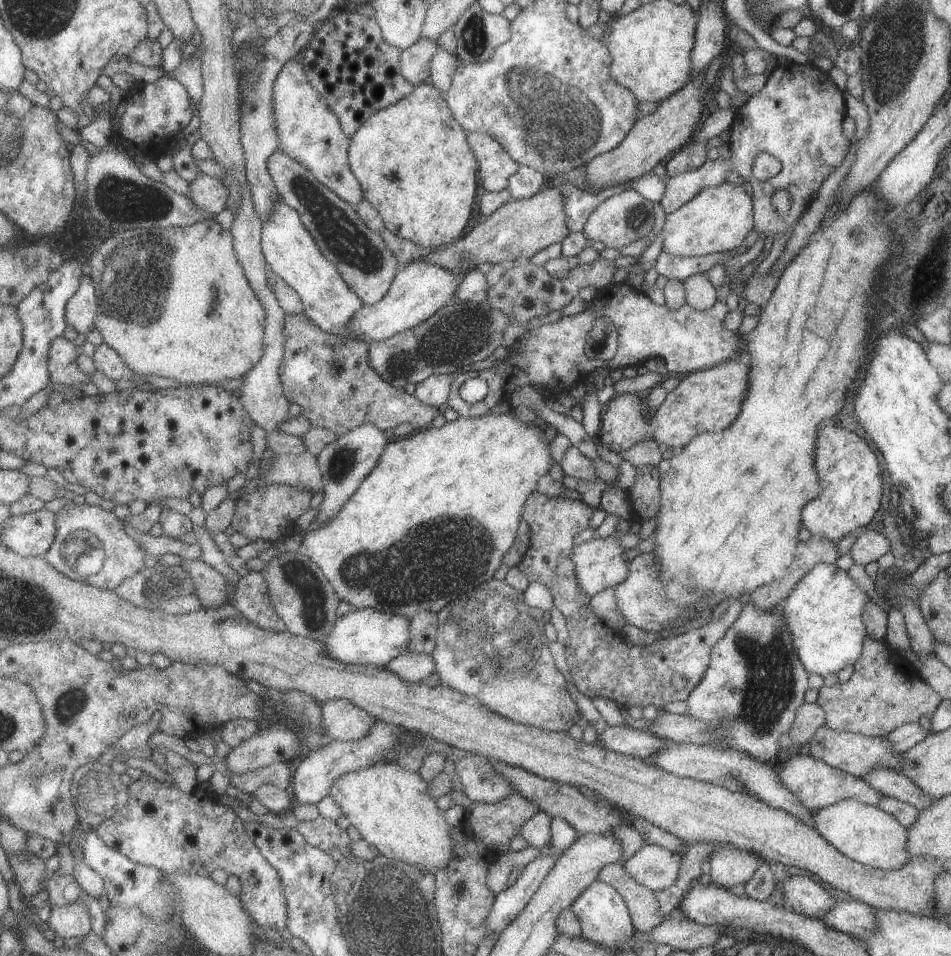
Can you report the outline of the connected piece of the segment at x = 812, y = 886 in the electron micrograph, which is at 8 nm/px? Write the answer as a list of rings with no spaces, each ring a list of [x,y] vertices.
[[[806,876],[787,877],[778,887],[784,893],[786,905],[795,913],[814,917],[819,921],[838,902],[826,888]]]

